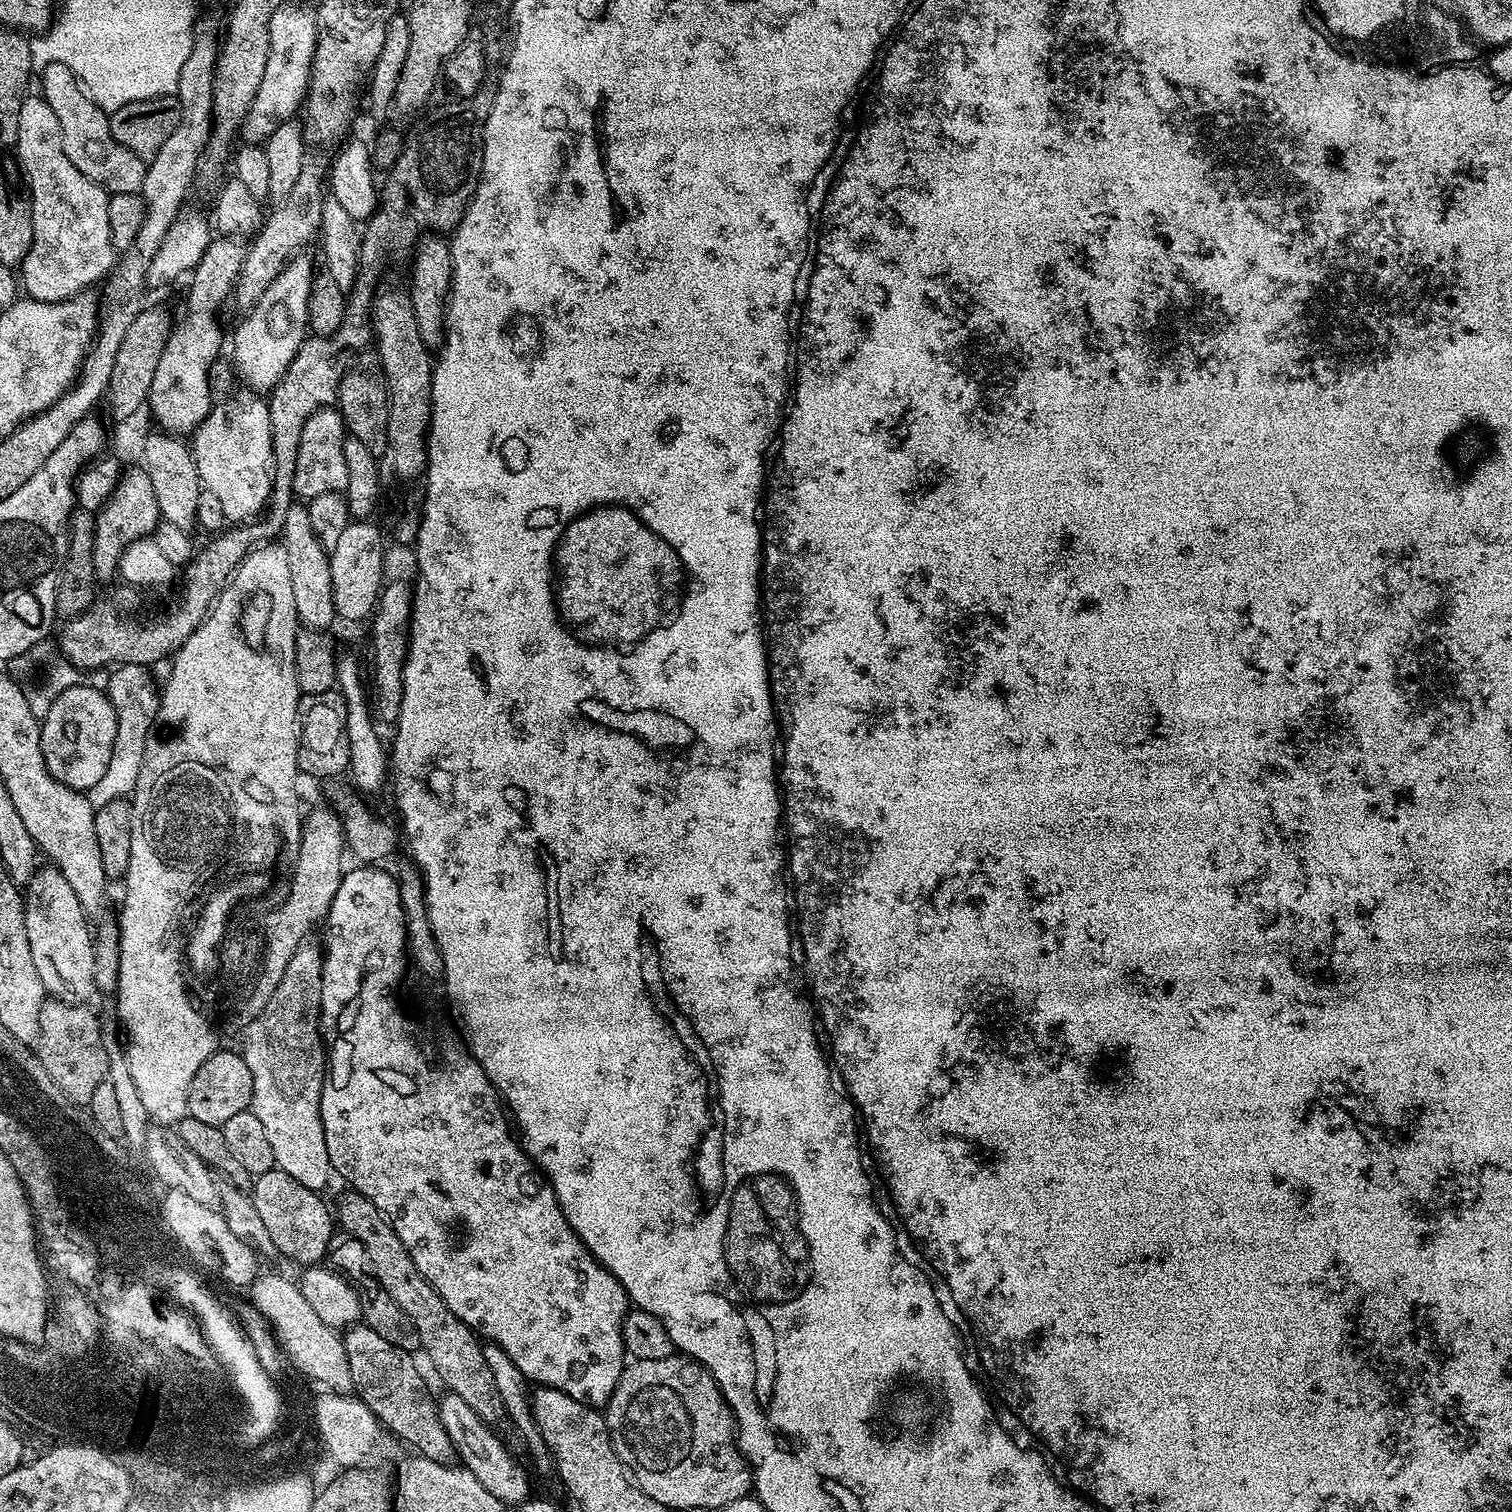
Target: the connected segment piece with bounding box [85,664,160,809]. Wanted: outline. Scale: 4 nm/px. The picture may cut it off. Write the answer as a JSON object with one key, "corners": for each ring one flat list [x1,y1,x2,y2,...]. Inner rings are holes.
{"corners":[[122,664,111,672,113,673,109,676,106,686,104,685,104,693,106,699,114,706,116,714,114,746,111,747,110,763,106,773,102,774,95,786,88,788,85,792,93,809,98,809,112,800,125,799,131,795,134,786,137,785,139,771,142,770,146,738,160,705,160,692,149,667]]}

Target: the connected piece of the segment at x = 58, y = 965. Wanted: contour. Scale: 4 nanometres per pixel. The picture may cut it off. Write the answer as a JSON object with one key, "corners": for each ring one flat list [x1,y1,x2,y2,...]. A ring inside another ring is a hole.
{"corners":[[42,866,32,876,24,894,25,928,34,965,45,993,67,1004,84,1004,95,993,94,940,88,928,87,913,61,872]]}

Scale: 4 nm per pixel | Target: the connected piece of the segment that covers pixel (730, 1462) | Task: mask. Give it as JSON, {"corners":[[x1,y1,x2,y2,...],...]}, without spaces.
{"corners":[[673,1354,661,1360,632,1360,620,1376,618,1386,603,1409,602,1415,612,1439,612,1448,618,1454,621,1464,630,1473,636,1487,642,1489,650,1498,654,1498,654,1502,665,1504,669,1510,676,1510,676,1508,704,1508,704,1510,710,1510,714,1506,726,1506,753,1491,752,1469,749,1468,748,1461,740,1453,740,1446,736,1443,736,1420,732,1417,730,1406,710,1373,698,1361,691,1360,689,1356]]}

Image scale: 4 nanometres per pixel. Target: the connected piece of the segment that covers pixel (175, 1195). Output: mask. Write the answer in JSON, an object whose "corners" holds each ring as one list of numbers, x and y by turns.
{"corners":[[169,1187,165,1192,168,1193,160,1200,164,1226,170,1235,179,1239,185,1253,205,1265,213,1265,225,1285,251,1285,258,1275,258,1253,249,1244,242,1242,242,1238,238,1238,238,1234,234,1234,230,1226,226,1226,224,1213,215,1207,197,1202,190,1198,190,1194,182,1194,182,1190,177,1188]]}

